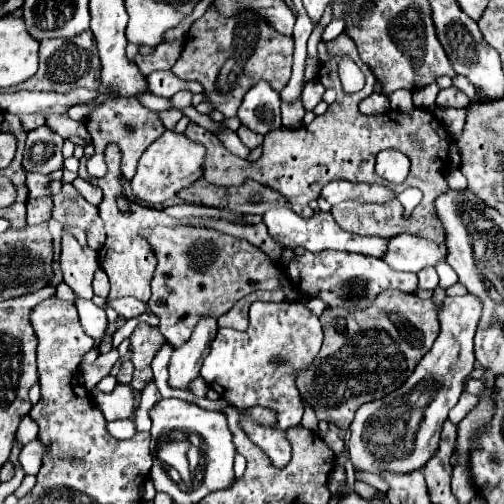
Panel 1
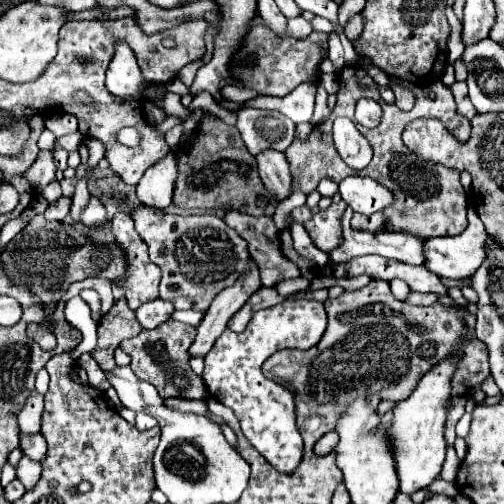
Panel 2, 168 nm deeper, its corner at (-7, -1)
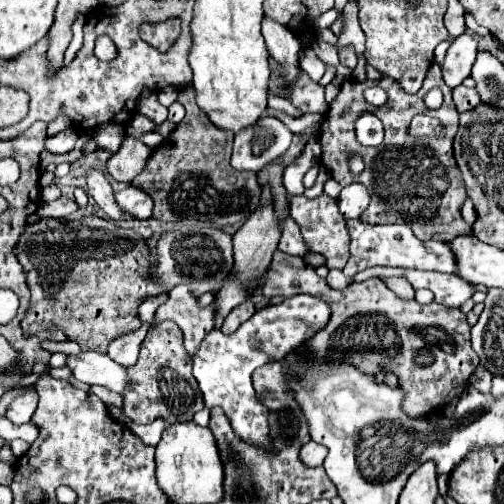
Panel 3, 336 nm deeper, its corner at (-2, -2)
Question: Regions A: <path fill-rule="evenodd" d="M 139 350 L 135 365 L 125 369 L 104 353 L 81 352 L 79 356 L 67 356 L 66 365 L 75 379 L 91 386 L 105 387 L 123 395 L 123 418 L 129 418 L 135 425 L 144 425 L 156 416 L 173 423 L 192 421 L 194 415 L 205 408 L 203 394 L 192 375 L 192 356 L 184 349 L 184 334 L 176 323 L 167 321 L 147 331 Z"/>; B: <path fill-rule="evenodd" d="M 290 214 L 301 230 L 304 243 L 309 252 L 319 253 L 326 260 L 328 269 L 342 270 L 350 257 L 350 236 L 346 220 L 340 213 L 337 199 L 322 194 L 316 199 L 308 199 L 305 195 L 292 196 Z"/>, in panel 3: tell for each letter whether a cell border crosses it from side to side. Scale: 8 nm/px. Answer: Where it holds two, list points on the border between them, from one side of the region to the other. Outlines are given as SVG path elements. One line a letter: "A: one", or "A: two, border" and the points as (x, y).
A: two, border (128, 369), (127, 374), (133, 387), (125, 396)
B: one

